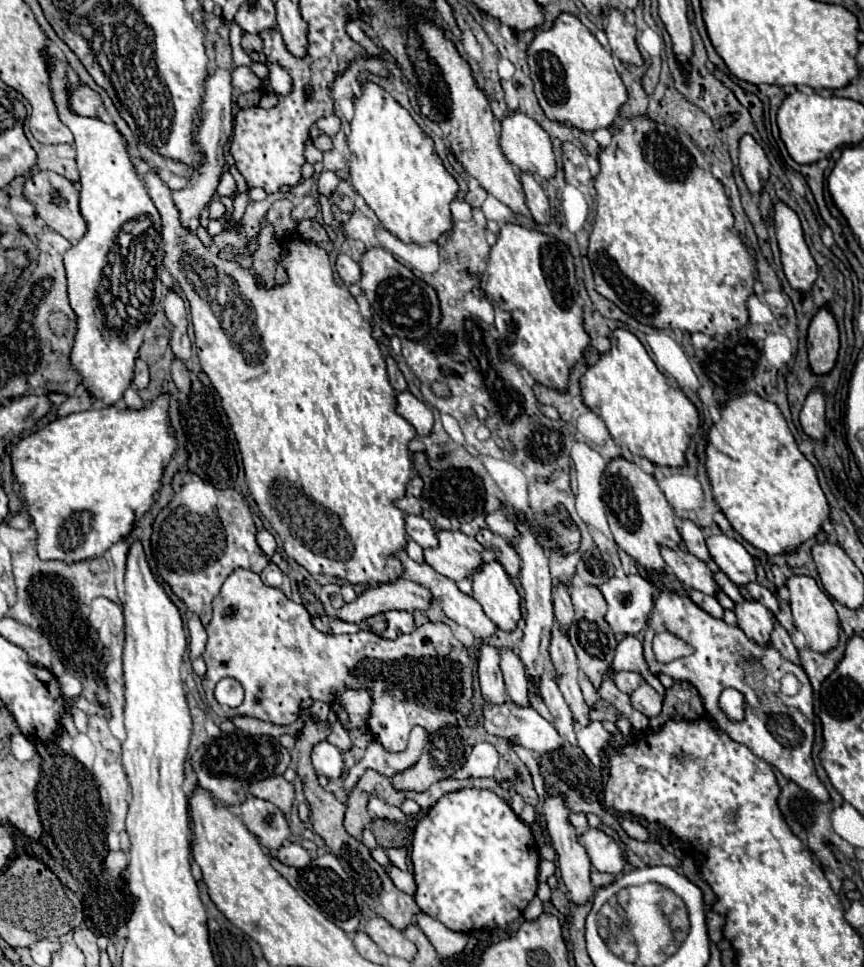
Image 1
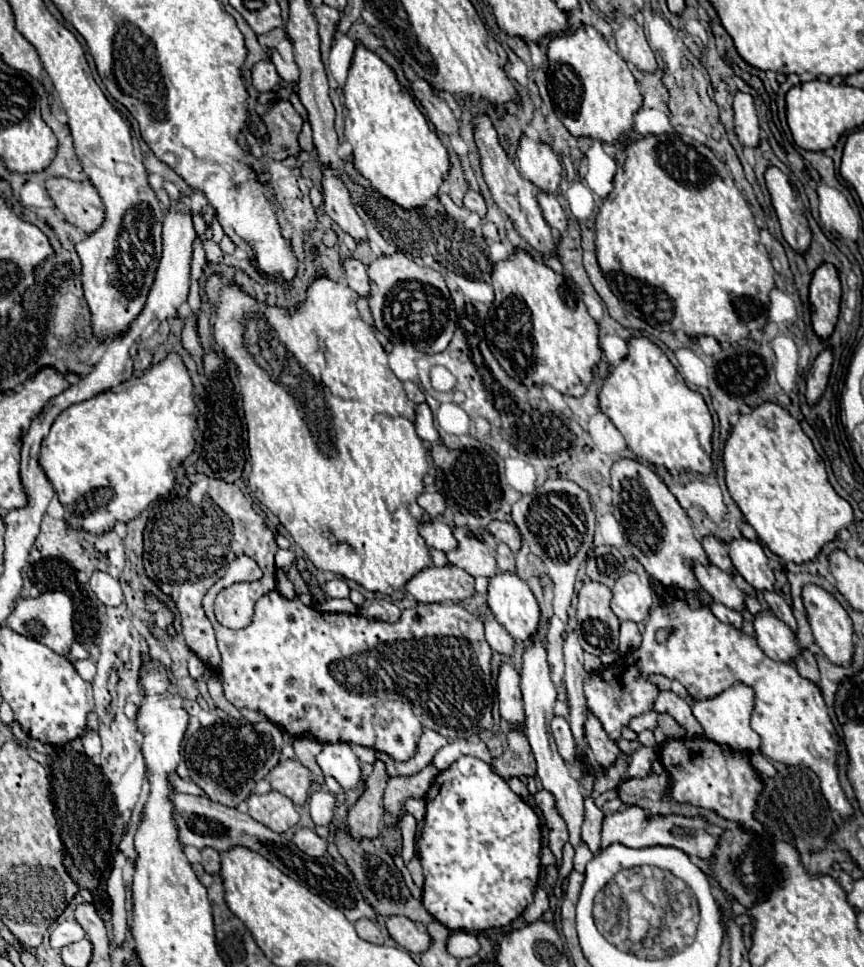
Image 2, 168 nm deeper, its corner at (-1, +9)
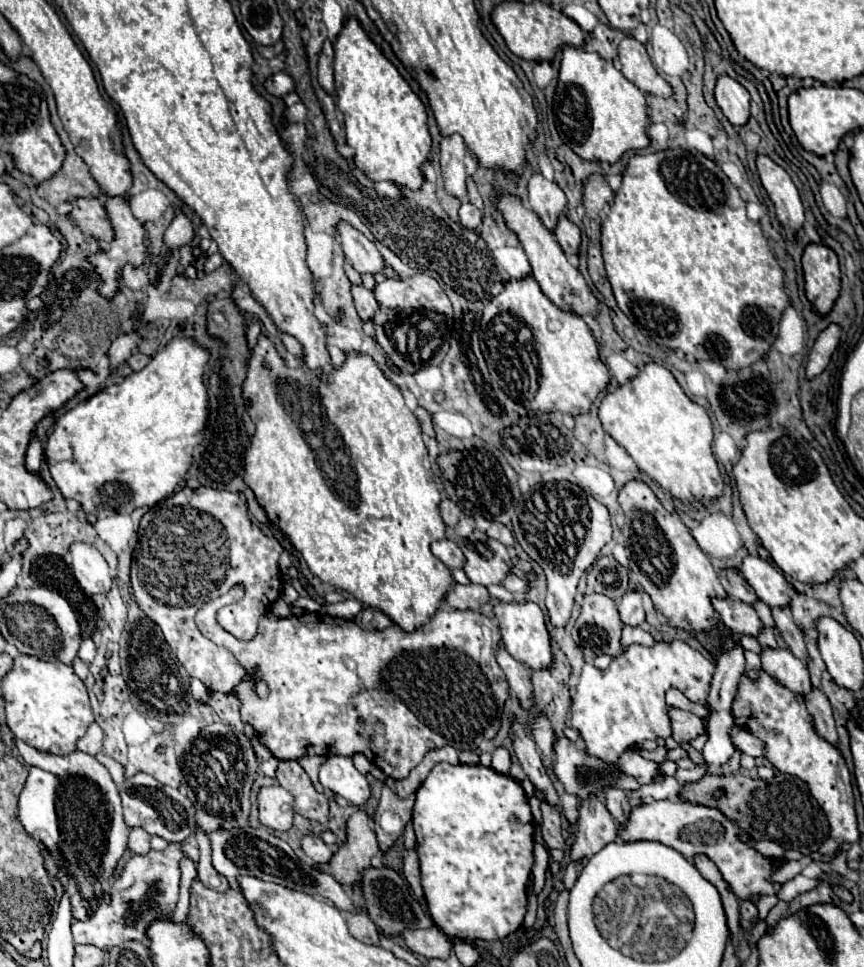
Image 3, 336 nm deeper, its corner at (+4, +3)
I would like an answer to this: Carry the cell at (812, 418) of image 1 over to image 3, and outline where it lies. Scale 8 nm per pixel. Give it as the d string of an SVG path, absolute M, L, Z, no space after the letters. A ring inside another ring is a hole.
M829 325L815 341L811 353L809 353L809 361L807 361L807 379L815 379L817 375L821 375L825 371L825 367L829 365L829 359L833 355L833 351L837 349L839 343L839 335L841 329L839 325Z

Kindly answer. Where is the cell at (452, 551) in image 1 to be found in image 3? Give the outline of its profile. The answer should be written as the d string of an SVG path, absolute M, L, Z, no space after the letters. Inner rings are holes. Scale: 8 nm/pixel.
M481 537L479 543L473 543L471 539L463 539L461 551L465 555L463 571L471 583L499 585L503 577L511 571L511 559L507 555L507 549L495 539L483 541Z

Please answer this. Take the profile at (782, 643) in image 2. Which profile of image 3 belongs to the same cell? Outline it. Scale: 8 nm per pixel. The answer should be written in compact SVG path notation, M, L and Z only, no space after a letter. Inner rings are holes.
M763 647L761 665L769 675L775 675L781 685L789 687L797 695L805 695L807 691L811 691L811 681L809 681L809 671L805 661L793 657L789 649Z

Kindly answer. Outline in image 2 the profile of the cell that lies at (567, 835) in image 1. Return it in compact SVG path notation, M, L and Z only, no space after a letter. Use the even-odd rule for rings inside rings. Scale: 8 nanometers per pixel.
M534 641L524 649L524 665L522 665L522 673L520 673L520 687L522 687L524 711L526 711L526 737L528 737L528 743L532 747L534 757L536 757L536 763L538 763L538 777L540 777L544 789L548 789L556 797L556 807L558 807L560 815L564 817L564 821L568 825L570 843L576 849L574 869L584 873L586 863L594 857L590 853L590 849L586 847L586 843L580 839L580 827L582 827L582 821L584 821L584 795L582 795L582 787L578 783L578 779L574 779L574 773L564 763L560 753L556 751L556 743L554 743L554 737L552 737L550 721L554 719L556 689L554 689L554 683L550 681L550 673L548 673L546 645L540 643L540 641Z

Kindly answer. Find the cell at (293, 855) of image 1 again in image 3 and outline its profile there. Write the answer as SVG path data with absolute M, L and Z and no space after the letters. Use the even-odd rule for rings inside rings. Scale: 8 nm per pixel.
M305 835L301 839L301 849L305 851L307 857L311 857L315 863L327 863L333 855L333 851L323 843L321 837L315 837L315 835Z

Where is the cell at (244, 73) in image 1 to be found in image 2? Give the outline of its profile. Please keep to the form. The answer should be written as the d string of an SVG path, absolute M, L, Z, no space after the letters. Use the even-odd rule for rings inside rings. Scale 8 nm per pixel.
M262 61L252 69L252 83L258 91L270 91L280 83L280 75L276 73L274 63Z

